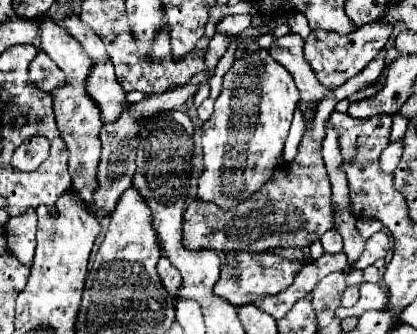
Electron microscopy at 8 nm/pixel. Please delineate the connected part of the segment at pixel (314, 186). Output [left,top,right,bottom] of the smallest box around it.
[183,49,385,253]

